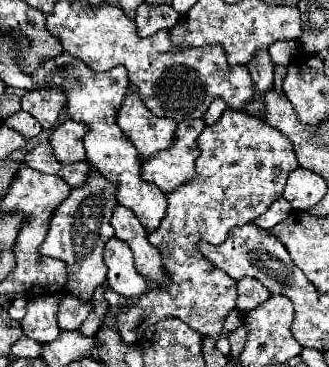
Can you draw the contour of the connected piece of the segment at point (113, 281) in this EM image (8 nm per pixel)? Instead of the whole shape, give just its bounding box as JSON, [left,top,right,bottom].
[104,238,146,298]

